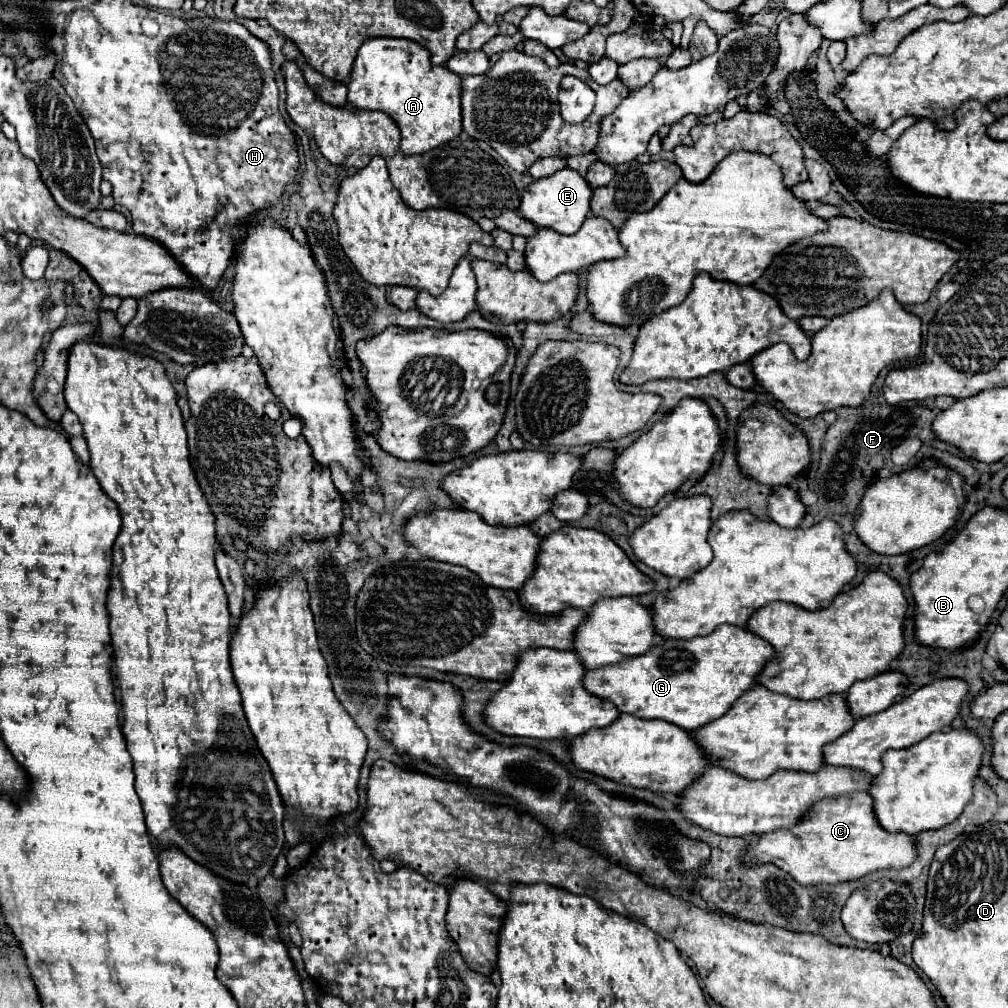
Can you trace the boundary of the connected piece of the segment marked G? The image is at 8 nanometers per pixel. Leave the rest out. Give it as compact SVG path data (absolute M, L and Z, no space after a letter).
M723 625L709 635L697 635L689 641L667 639L645 655L591 669L583 677L583 687L595 697L611 701L619 713L663 719L685 731L695 731L725 715L749 685L757 683L757 673L771 657L773 649L751 631Z

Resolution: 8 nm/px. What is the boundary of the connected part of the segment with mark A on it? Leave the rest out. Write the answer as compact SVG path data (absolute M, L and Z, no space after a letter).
M367 39L353 61L347 101L357 109L383 111L389 115L401 129L401 151L405 155L425 153L463 131L461 77L485 73L489 69L489 57L483 51L455 51L447 67L433 65L429 51L409 39Z

